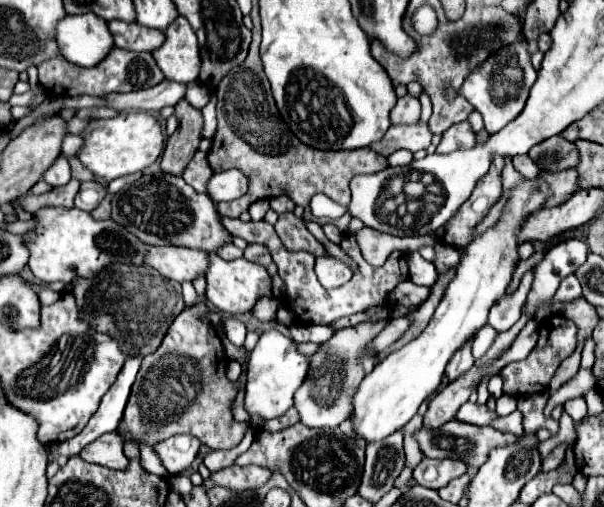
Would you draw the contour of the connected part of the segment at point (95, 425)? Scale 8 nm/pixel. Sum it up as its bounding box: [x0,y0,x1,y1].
[53,356,141,460]

